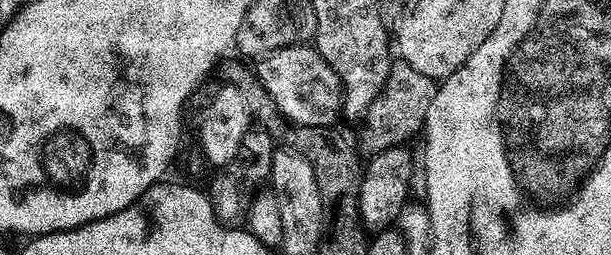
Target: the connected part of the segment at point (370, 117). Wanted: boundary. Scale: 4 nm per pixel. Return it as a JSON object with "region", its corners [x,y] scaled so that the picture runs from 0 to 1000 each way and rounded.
{"region":[[[643,235],[642,290],[635,298],[628,353],[615,376],[599,447],[602,494],[597,498],[596,522],[602,533],[602,569],[609,592],[673,557],[673,537],[679,522],[682,533],[694,502],[694,471],[704,435],[704,404],[710,404],[715,345],[715,322],[709,306],[678,278],[678,263],[658,235]]]}

